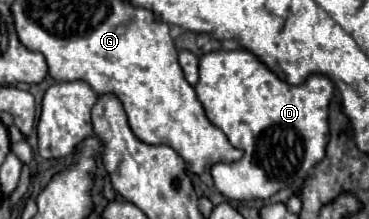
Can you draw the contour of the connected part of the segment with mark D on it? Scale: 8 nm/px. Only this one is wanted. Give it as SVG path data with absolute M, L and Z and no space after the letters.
M217 50L217 52L209 52L209 54L203 54L203 56L201 56L201 60L199 60L199 82L195 84L195 92L197 92L199 102L201 102L203 108L205 108L207 118L211 120L211 124L215 124L219 130L223 130L223 134L229 138L229 142L231 142L233 148L239 148L239 150L245 152L243 158L237 160L237 162L217 162L217 164L213 164L213 166L209 168L209 174L211 174L211 178L213 178L213 184L215 184L215 188L217 188L223 196L227 196L227 198L231 198L231 200L265 200L265 198L271 198L275 192L279 192L279 190L283 190L283 188L287 188L287 186L299 186L299 184L305 180L305 176L309 174L309 170L311 170L317 162L323 160L323 156L325 156L325 146L327 146L327 138L329 138L327 108L329 108L329 100L331 100L331 96L333 96L333 82L331 82L325 74L311 74L303 84L299 84L299 86L289 86L287 82L279 80L267 66L263 66L263 62L259 62L251 52L247 52L247 50Z

